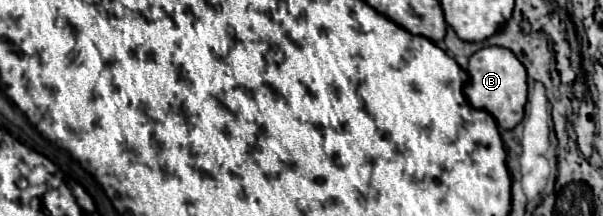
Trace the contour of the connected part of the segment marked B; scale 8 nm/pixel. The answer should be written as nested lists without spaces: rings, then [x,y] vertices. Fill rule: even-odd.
[[[501,46],[481,48],[469,58],[467,76],[469,80],[463,92],[473,108],[489,112],[501,130],[511,130],[521,122],[523,108],[527,102],[527,76],[523,64],[513,56],[511,50]]]

